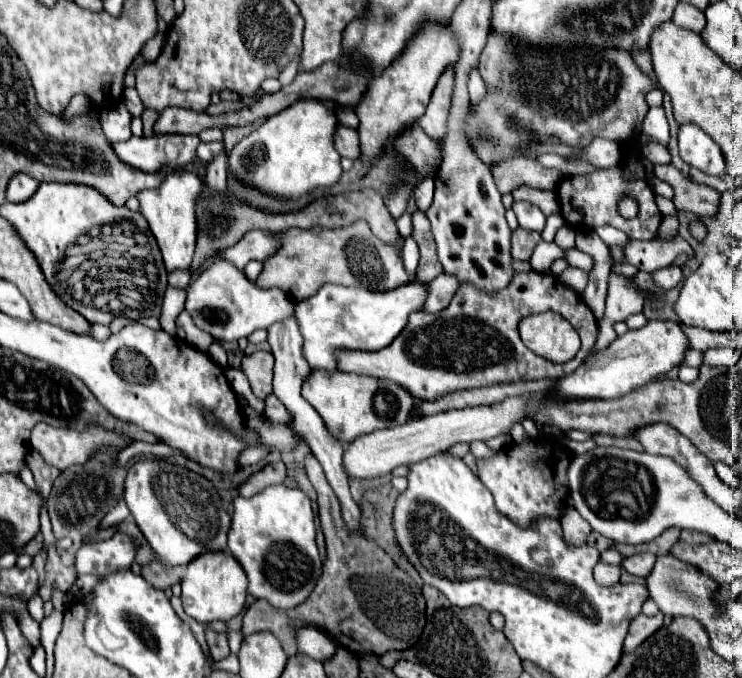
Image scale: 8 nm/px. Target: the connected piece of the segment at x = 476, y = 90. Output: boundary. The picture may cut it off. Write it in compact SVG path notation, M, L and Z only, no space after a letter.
M472 68L470 74L468 74L468 92L470 92L472 104L478 104L478 102L482 100L484 90L486 90L486 86L484 86L484 82L482 82L482 76L480 76L478 68Z

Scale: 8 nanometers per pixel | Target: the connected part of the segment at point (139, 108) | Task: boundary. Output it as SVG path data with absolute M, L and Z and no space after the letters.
M134 87L125 88L124 104L133 117L141 117L141 115L145 109L140 97L138 96L138 93Z

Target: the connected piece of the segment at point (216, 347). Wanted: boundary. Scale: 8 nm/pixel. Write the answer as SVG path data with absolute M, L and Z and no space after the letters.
M214 340L214 342L210 344L210 348L208 348L208 356L210 356L220 368L226 368L226 350L224 350L222 342Z

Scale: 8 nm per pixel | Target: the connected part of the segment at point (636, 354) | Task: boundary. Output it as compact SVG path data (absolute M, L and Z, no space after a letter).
M650 320L644 328L628 330L624 336L618 336L606 350L598 352L584 360L580 368L576 368L570 376L558 380L558 396L556 400L572 400L572 398L614 398L624 396L630 388L638 388L638 384L646 384L646 380L654 380L672 368L684 362L686 352L690 350L688 336L682 332L678 322L662 322Z

